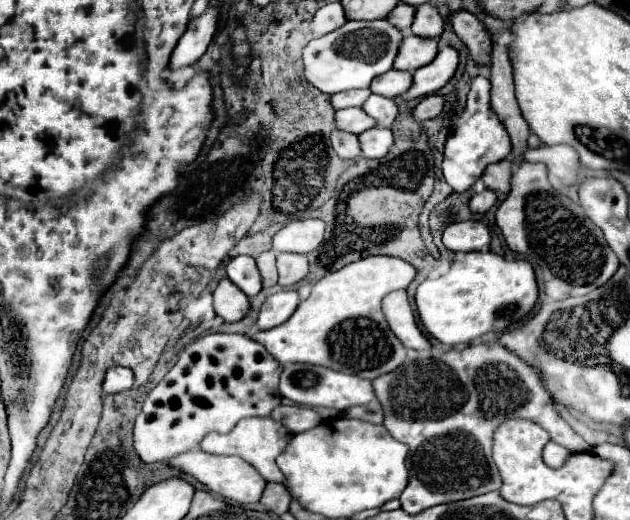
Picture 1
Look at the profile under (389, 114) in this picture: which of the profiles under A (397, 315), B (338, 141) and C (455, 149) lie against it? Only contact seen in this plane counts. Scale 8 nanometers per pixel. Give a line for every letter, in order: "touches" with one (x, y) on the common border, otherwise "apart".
A: apart
B: apart
C: apart

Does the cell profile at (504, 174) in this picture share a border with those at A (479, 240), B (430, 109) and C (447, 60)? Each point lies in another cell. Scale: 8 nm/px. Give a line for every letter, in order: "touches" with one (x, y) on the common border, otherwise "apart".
A: apart
B: apart
C: apart

